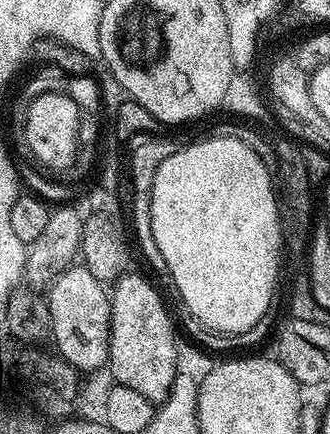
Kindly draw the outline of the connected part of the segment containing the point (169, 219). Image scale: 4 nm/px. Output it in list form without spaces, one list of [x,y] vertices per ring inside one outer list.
[[[216,143],[206,147],[192,147],[185,155],[179,155],[165,167],[155,173],[152,195],[150,197],[150,229],[153,231],[155,245],[166,262],[168,278],[172,286],[177,286],[181,299],[185,302],[188,314],[197,319],[211,331],[219,331],[222,335],[238,335],[262,322],[273,303],[273,290],[277,287],[277,262],[283,259],[281,224],[278,222],[278,192],[275,190],[275,179],[270,168],[263,160],[256,160],[245,152],[240,145]]]

